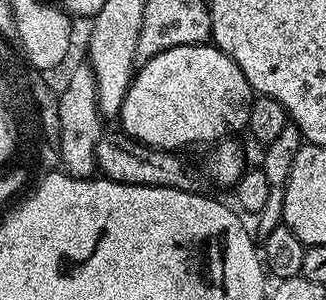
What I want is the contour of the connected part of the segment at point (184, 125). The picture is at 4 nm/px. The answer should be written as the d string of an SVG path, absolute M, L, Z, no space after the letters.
M213 44L177 46L168 48L152 58L145 59L137 67L124 96L120 115L121 133L145 146L155 146L161 150L185 151L185 146L202 146L229 139L237 130L245 131L249 124L251 102L256 95L250 89L244 72L230 58Z

